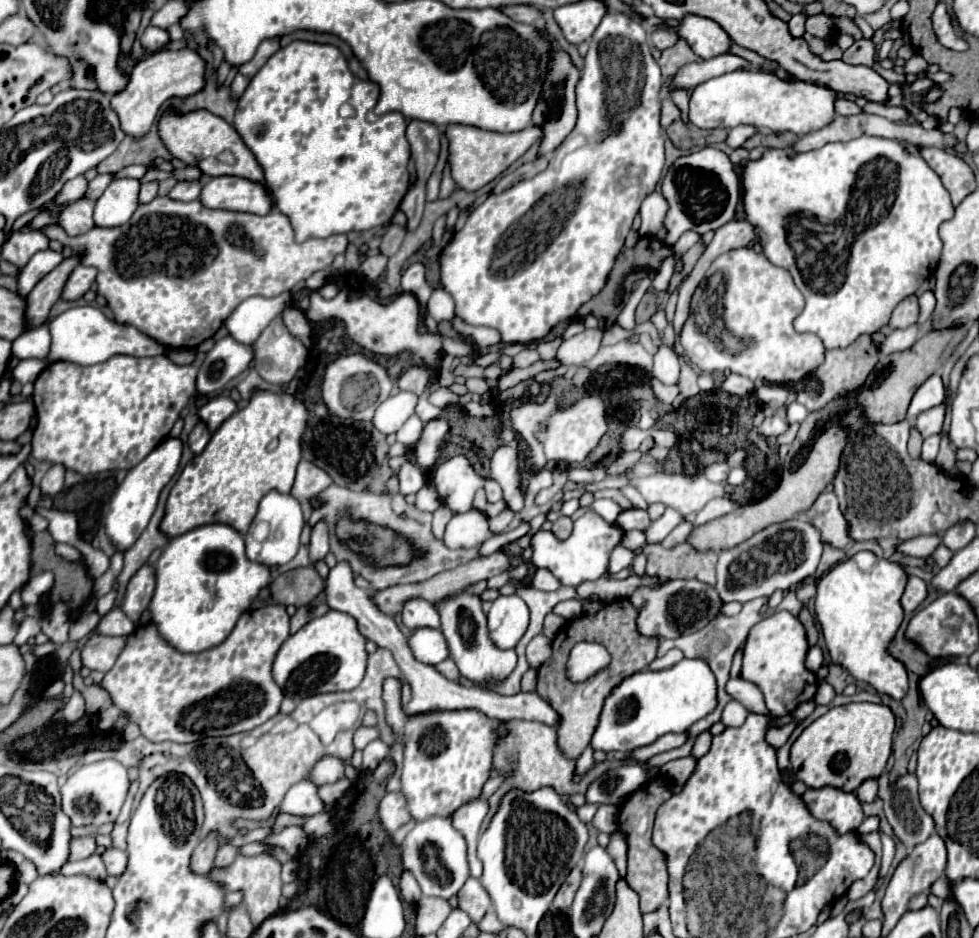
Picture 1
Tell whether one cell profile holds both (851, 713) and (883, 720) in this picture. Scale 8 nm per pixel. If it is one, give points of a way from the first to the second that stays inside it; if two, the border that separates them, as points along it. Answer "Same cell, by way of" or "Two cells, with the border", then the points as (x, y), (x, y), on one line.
Same cell, by way of (867, 717)

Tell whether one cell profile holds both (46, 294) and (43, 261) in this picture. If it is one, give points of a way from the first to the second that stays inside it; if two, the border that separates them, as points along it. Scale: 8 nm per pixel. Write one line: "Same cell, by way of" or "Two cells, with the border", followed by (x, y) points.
Two cells, with the border (26, 297), (34, 289), (34, 286), (46, 274), (54, 270), (64, 258)

